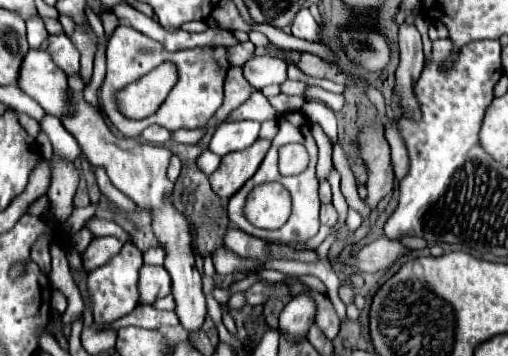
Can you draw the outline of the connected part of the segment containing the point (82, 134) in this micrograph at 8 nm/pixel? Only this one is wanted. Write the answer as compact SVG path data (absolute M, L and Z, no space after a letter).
M71 90L69 104L71 104L69 106L71 114L61 118L61 122L67 128L67 132L77 140L81 154L93 166L105 168L109 180L113 182L113 186L117 190L121 190L127 198L131 198L139 208L151 212L151 228L153 228L153 234L157 236L161 248L165 250L165 268L173 282L173 298L177 302L175 312L177 312L181 324L187 328L187 332L199 332L199 328L207 316L207 306L205 306L205 296L201 292L201 274L195 266L195 254L191 250L187 220L169 202L169 196L173 192L173 182L167 178L167 166L169 166L171 152L165 146L141 142L139 138L129 138L129 142L119 140L105 124L99 108L85 102L83 94L77 94Z

